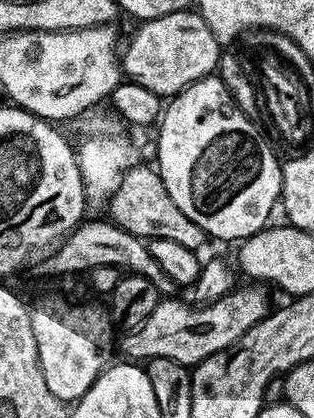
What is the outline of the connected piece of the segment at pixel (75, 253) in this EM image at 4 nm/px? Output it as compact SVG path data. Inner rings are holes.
M85 220L78 224L60 245L50 249L44 255L46 258L37 266L39 273L81 274L81 276L85 276L88 275L89 271L100 266L114 266L122 272L149 278L151 284L155 284L155 288L163 296L174 293L175 287L171 276L167 276L167 272L163 272L163 268L159 268L155 256L151 256L146 239L132 235L131 232L117 226L112 220L105 220L105 222L89 221Z

